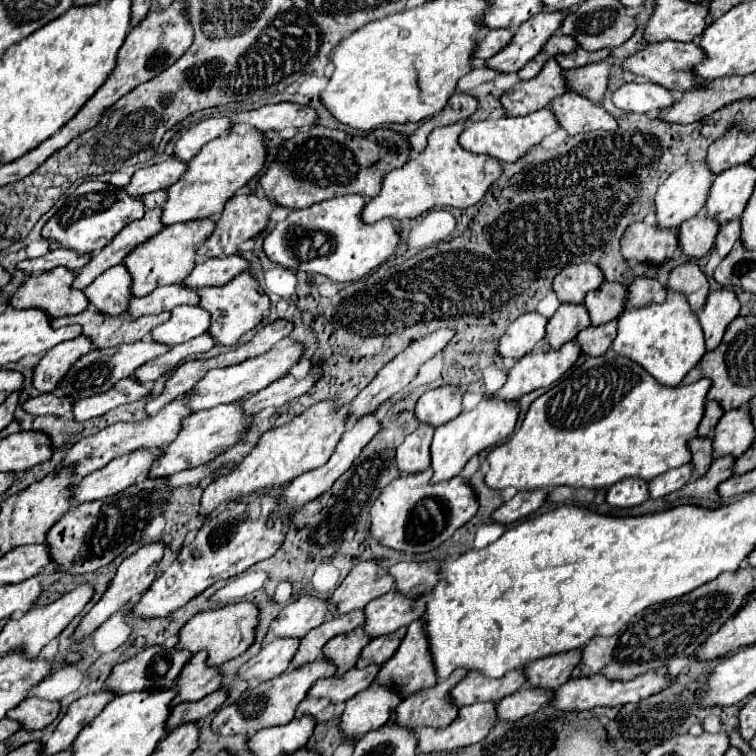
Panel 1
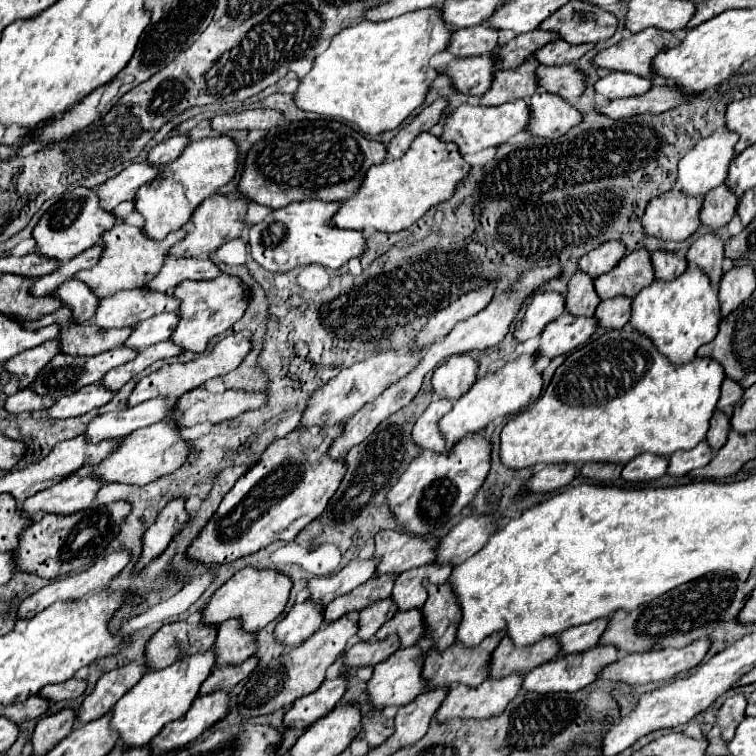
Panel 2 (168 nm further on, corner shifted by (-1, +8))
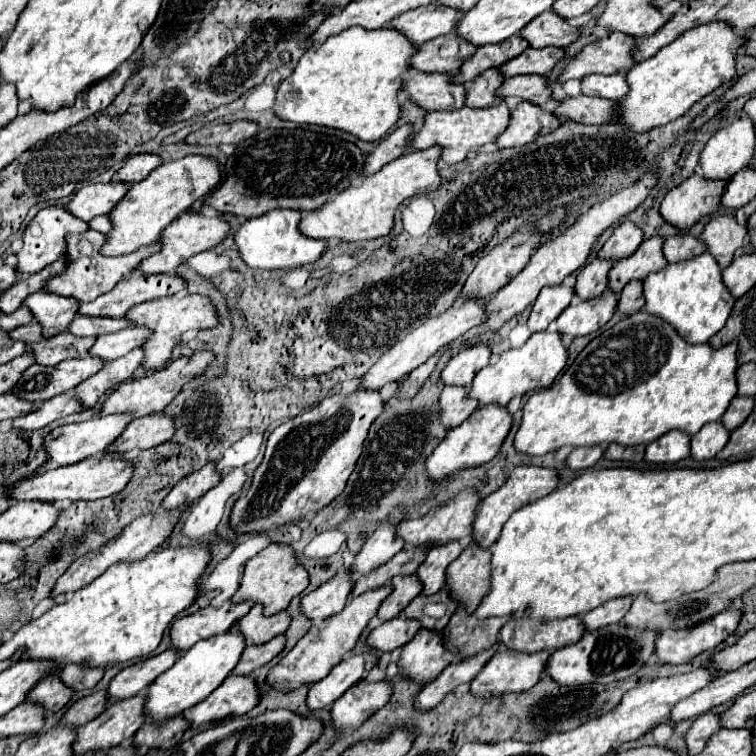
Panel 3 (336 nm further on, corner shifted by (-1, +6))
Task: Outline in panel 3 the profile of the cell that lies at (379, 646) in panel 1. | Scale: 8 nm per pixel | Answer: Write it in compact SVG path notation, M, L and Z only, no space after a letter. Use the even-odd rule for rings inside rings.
M443 587L441 591L433 593L433 595L417 595L401 613L403 617L409 619L419 619L423 623L425 629L443 629L453 611L459 607L459 603L455 599L451 599L449 591Z

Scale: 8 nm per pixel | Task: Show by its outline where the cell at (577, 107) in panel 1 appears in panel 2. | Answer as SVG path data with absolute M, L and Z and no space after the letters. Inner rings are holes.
M537 91L531 97L531 125L527 131L539 137L561 137L571 127L583 121L583 113L569 105L563 97L547 91Z

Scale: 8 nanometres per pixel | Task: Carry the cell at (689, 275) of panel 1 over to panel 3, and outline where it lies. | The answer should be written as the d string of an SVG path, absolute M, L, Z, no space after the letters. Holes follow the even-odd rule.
M717 215L705 225L701 241L707 243L707 251L725 269L733 261L733 253L743 245L747 231L747 223L737 223L735 215Z

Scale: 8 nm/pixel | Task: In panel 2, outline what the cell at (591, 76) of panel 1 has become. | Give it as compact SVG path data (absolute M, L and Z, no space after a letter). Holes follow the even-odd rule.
M561 65L561 67L539 67L539 85L555 95L561 95L563 99L571 101L585 93L587 87L587 75L577 69L575 65Z

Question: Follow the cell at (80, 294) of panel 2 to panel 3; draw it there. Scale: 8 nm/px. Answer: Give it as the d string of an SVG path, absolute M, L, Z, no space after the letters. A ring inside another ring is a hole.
M45 291L31 293L23 303L33 315L33 319L41 325L43 337L53 337L61 331L65 331L75 317L75 299L63 299L59 295L51 295Z

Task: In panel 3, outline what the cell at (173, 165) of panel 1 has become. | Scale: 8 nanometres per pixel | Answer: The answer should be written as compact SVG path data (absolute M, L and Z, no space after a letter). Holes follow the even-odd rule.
M99 183L99 185L83 185L71 201L65 203L65 209L75 215L77 219L89 221L97 215L107 215L115 203L123 197L123 191L127 191L125 183Z

